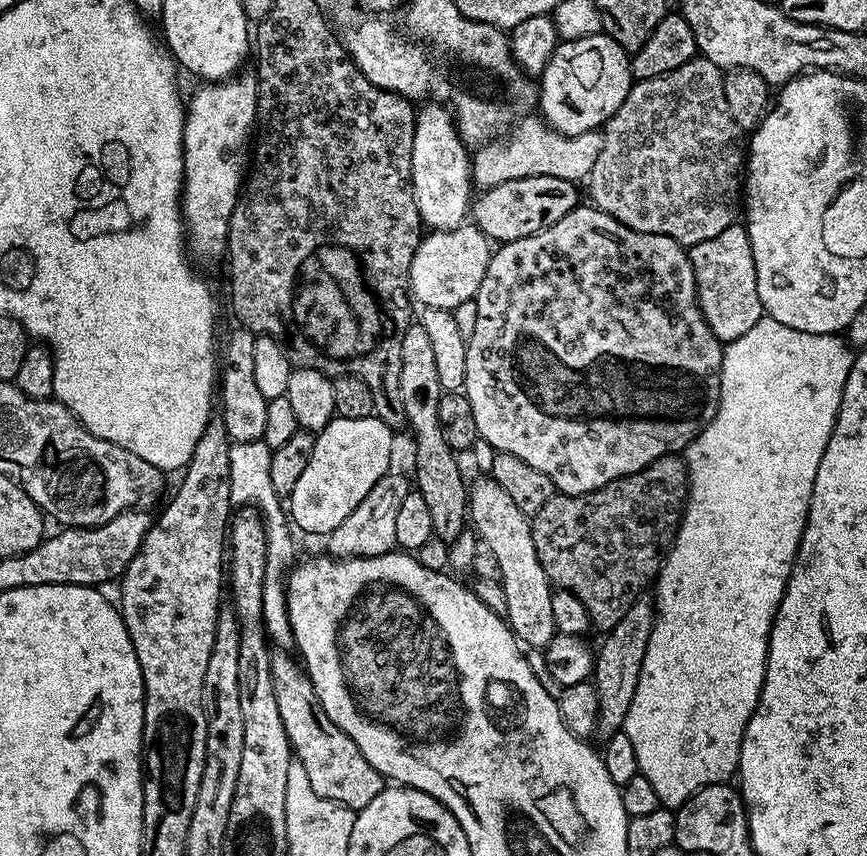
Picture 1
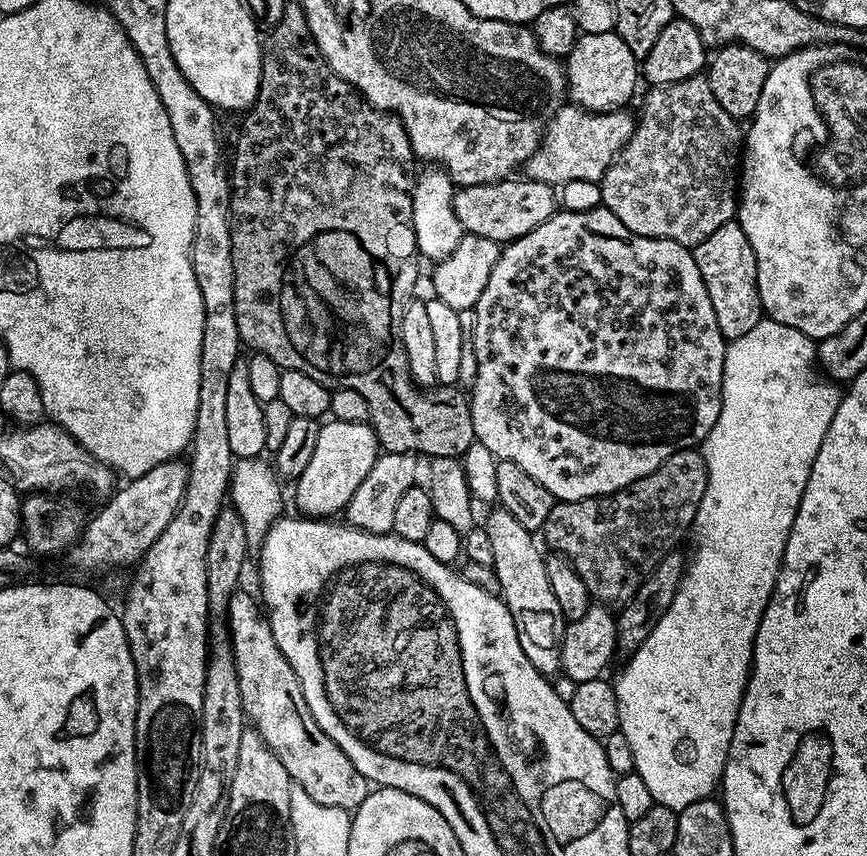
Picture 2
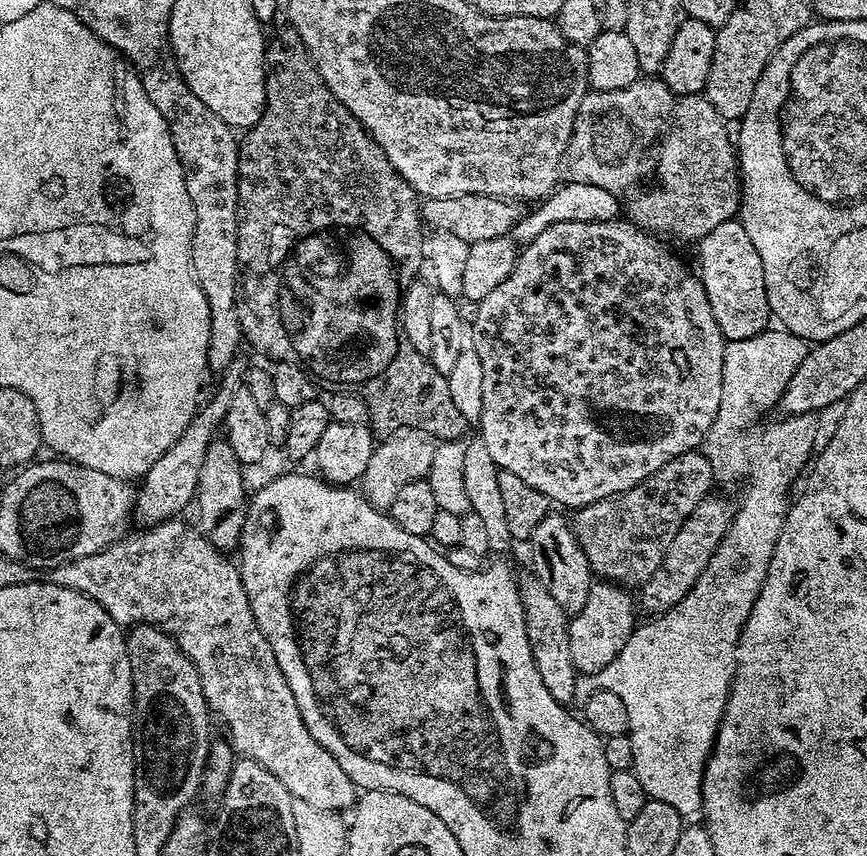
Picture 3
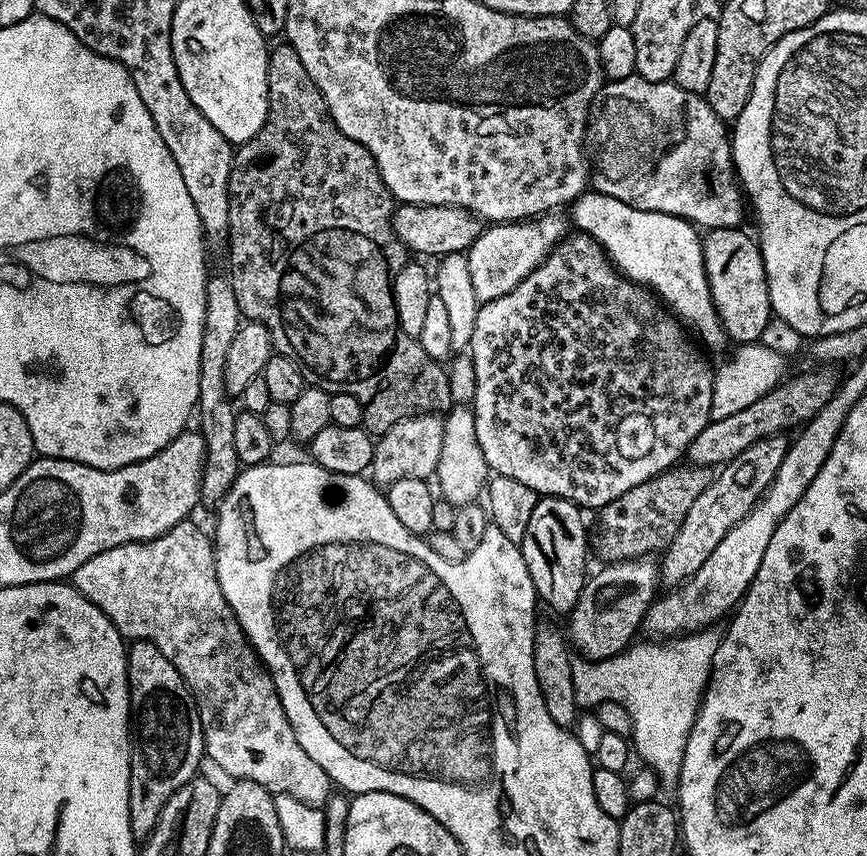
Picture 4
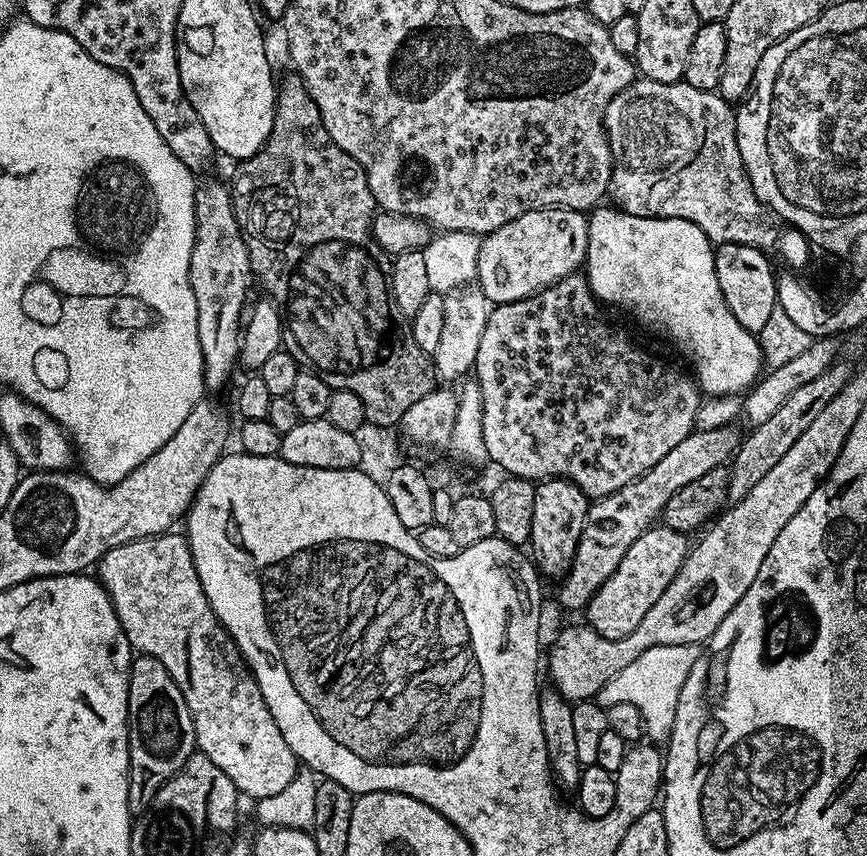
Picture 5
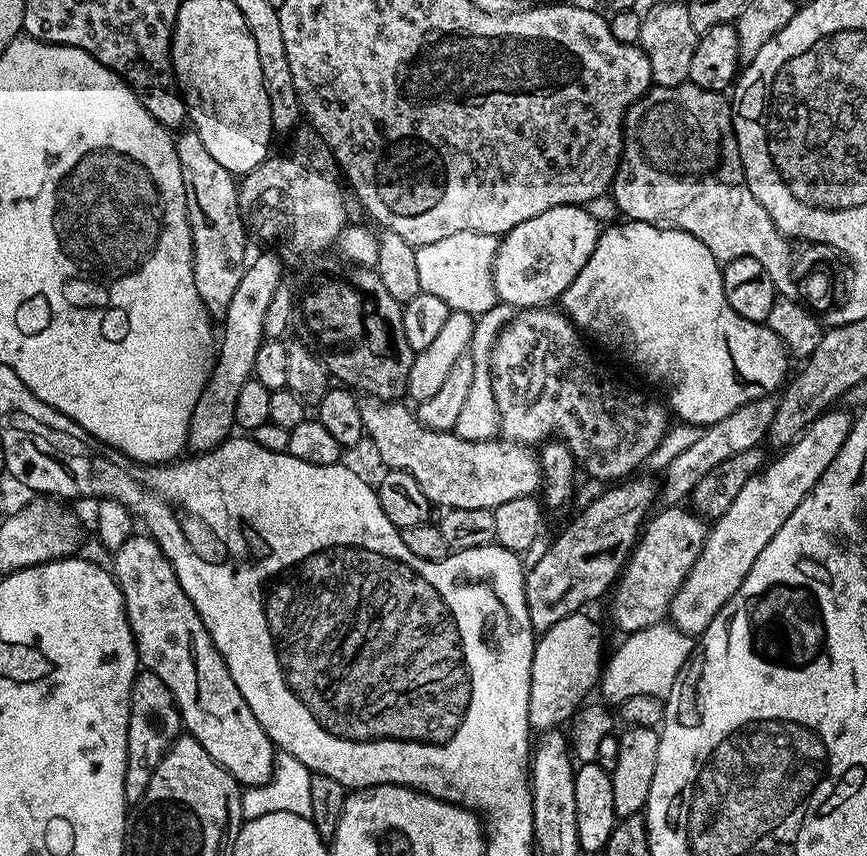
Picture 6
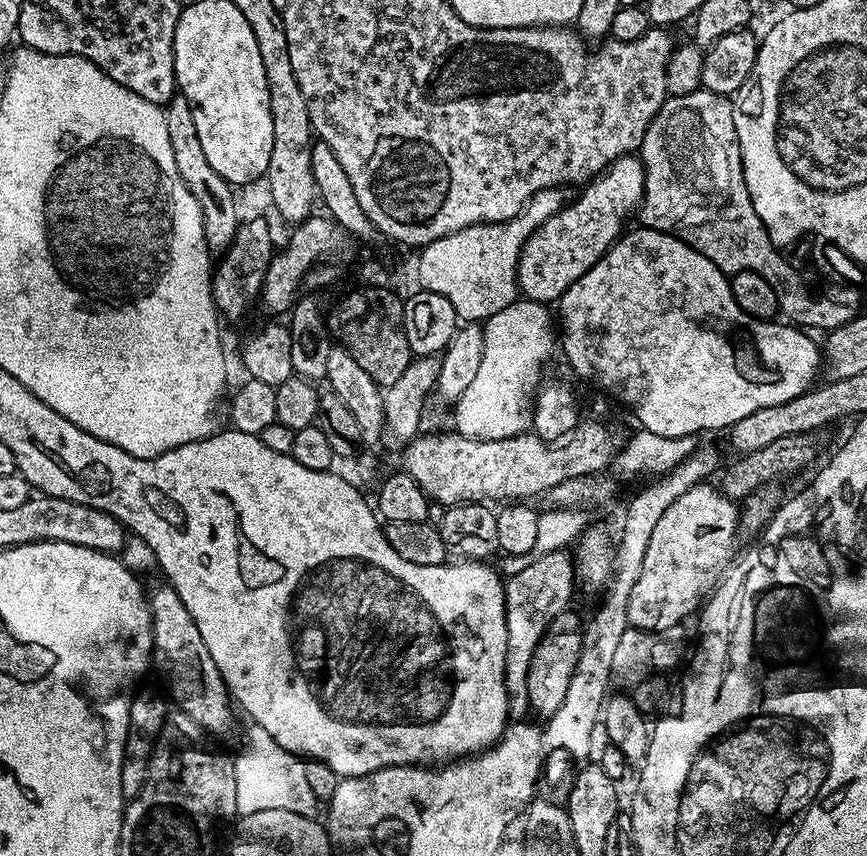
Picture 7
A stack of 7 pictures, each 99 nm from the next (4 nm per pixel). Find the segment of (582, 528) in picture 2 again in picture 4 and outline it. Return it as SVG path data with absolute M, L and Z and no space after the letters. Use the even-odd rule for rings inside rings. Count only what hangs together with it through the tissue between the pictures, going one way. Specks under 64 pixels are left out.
M673 466L666 472L659 472L654 478L634 486L634 490L626 490L626 494L614 498L614 502L595 513L596 532L594 528L590 544L601 556L601 561L616 564L620 560L648 558L663 553L668 544L674 542L674 534L678 534L678 526L682 526L691 504L706 486L710 486L714 475L708 466L680 467Z

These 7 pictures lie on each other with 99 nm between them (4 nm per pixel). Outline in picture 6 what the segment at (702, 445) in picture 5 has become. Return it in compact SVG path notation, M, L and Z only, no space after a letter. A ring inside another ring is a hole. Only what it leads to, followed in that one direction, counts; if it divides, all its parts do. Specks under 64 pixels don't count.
M639 476L607 487L591 504L581 507L580 514L546 547L537 564L527 569L526 602L530 622L537 633L545 632L554 622L562 622L570 614L587 609L587 604L594 603L617 583L653 511L652 503L658 500L657 481L655 484L650 477Z

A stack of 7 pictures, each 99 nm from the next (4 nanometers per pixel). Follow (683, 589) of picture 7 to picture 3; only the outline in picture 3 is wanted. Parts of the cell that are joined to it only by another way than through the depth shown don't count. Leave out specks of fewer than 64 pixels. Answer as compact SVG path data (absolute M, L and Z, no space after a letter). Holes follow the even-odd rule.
M607 582L593 583L590 594L587 595L586 606L578 610L576 616L568 621L570 630L570 658L574 661L577 673L585 676L595 676L606 670L614 658L626 646L632 629L637 627L638 604L629 589Z

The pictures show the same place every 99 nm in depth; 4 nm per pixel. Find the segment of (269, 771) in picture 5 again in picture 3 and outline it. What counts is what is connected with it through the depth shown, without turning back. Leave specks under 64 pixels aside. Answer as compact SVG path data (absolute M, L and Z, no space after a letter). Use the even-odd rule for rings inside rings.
M173 518L138 530L140 532L133 536L125 535L98 554L86 554L86 558L47 569L47 583L86 594L86 598L98 602L98 606L102 606L102 610L106 610L106 614L122 626L152 624L155 628L161 628L176 641L190 662L194 662L208 711L224 723L228 731L226 739L233 753L266 766L266 770L270 770L274 778L286 786L293 800L307 802L318 810L347 813L358 799L356 783L346 774L346 770L342 770L342 766L338 766L334 754L330 754L330 750L323 748L312 737L310 730L306 730L294 690L290 690L290 682L286 682L278 666L278 658L274 658L274 650L270 642L266 642L266 634L262 634L254 618L254 610L250 610L250 598L244 583L240 581L239 567L233 561L231 564L229 557L214 547L203 532L193 525L192 529L190 525L183 524L182 520Z

